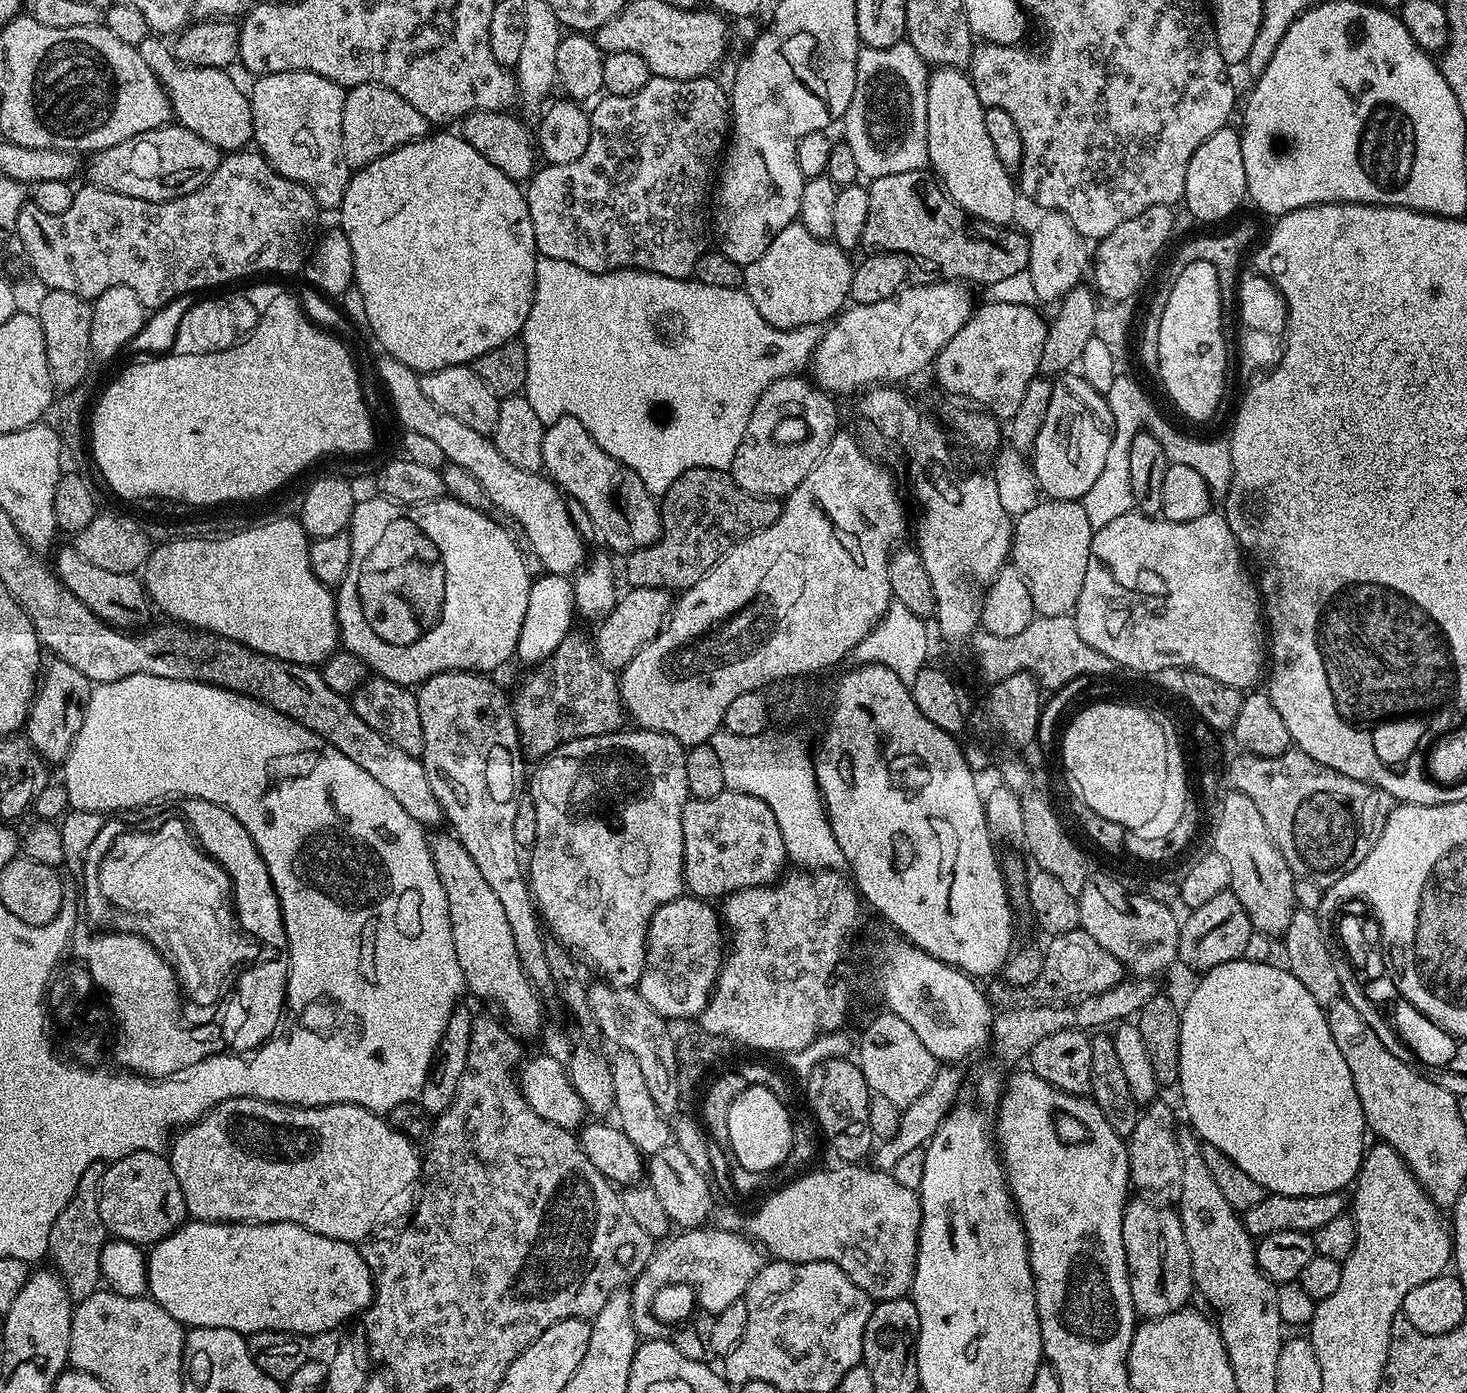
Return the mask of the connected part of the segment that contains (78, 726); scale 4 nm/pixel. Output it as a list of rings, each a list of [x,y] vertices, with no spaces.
[[[53,659],[51,663],[39,677],[38,691],[32,701],[32,709],[28,711],[26,735],[45,762],[60,766],[70,754],[78,738],[78,730],[82,730],[82,718],[86,718],[86,706],[94,685],[86,678],[86,674],[82,674],[82,670],[74,670],[70,662]]]

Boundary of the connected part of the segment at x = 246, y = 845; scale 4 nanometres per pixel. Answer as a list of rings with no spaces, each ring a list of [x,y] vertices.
[[[195,798],[187,799],[187,805],[191,812],[196,813],[196,825],[198,826],[198,838],[202,838],[205,846],[216,854],[226,869],[232,872],[236,884],[242,890],[252,888],[252,904],[250,900],[250,908],[256,912],[264,912],[264,934],[262,932],[262,940],[265,945],[275,946],[284,940],[284,915],[280,909],[280,899],[272,885],[270,874],[266,870],[266,864],[262,858],[260,851],[254,846],[254,842],[250,838],[250,834],[246,834],[246,826],[242,826],[242,822],[238,822],[238,818],[234,818],[234,814],[230,814],[230,810],[226,810],[222,806],[218,806],[214,802],[206,802]]]

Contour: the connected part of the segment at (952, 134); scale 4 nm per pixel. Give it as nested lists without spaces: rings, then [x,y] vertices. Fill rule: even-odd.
[[[937,67],[929,75],[926,90],[928,163],[940,187],[969,216],[987,224],[1008,226],[1016,216],[1018,188],[1013,173],[1002,166],[990,142],[984,109],[967,71]]]

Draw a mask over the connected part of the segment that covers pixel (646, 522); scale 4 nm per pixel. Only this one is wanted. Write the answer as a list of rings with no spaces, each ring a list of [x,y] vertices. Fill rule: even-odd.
[[[573,416],[558,418],[544,429],[542,440],[543,471],[549,480],[575,503],[586,510],[592,519],[592,527],[616,552],[627,554],[656,543],[660,539],[660,509],[655,495],[645,486],[642,478],[624,464],[611,457],[587,432],[586,427]]]

